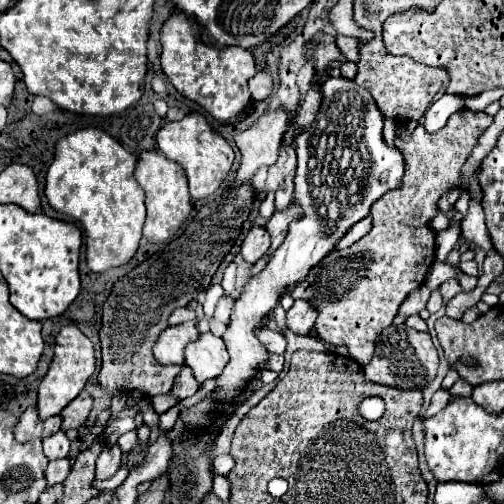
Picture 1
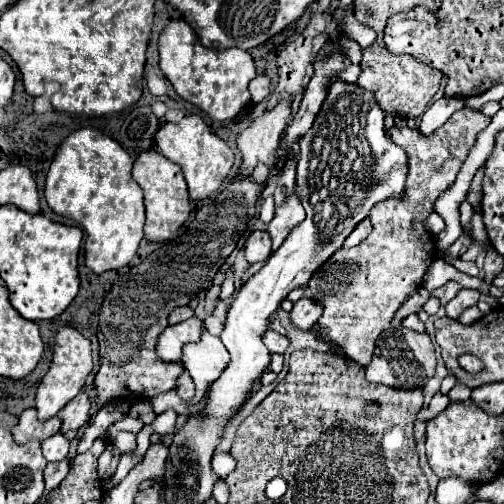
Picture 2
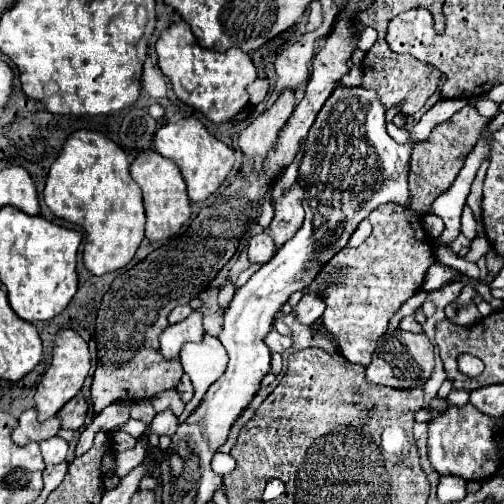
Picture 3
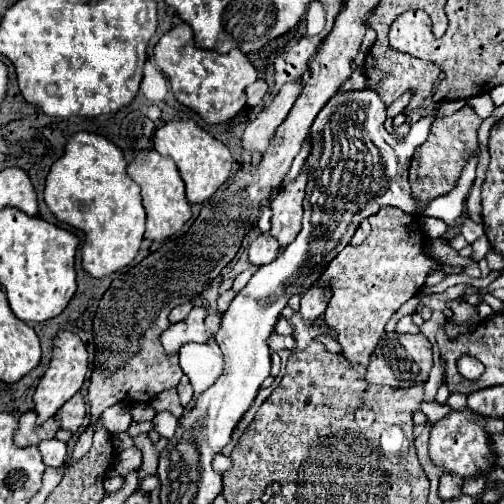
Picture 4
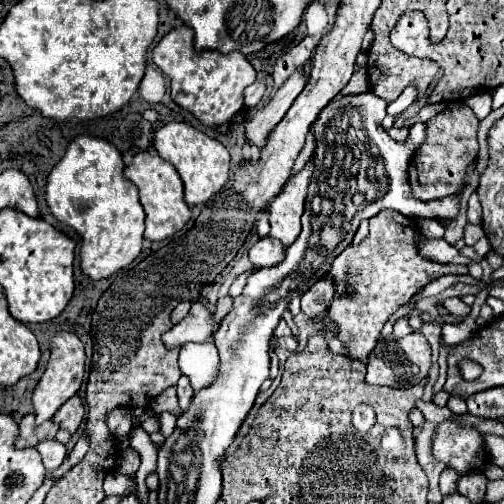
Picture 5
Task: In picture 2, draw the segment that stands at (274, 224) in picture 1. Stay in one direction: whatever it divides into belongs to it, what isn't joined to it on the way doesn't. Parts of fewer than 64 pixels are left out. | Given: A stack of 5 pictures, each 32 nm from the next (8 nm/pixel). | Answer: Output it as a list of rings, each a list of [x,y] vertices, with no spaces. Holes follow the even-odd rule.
[[[294,190],[284,204],[276,206],[276,214],[272,222],[268,224],[268,234],[272,238],[274,250],[280,248],[280,244],[286,240],[286,236],[292,232],[292,228],[298,224],[298,220],[304,220],[304,208],[298,200],[298,192]]]

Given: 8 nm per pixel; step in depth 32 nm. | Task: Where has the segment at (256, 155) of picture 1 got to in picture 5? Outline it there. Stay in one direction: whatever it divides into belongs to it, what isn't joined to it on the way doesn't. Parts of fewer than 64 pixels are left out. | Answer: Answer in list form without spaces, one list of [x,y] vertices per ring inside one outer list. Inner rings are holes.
[[[300,68],[278,88],[278,92],[272,96],[272,100],[264,108],[260,108],[254,114],[254,118],[246,124],[248,142],[262,148],[264,140],[268,138],[268,132],[284,118],[284,114],[288,112],[288,108],[292,106],[296,96],[304,90],[304,86],[306,86],[306,70]]]

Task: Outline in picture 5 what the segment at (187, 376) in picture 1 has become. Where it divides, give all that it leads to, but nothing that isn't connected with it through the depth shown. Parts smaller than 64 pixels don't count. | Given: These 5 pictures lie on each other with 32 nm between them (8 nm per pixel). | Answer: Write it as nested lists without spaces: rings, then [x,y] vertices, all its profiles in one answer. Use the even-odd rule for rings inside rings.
[[[180,376],[180,380],[178,380],[178,400],[180,400],[182,412],[186,412],[190,400],[192,400],[192,394],[194,394],[194,390],[190,386],[190,380],[186,376]]]

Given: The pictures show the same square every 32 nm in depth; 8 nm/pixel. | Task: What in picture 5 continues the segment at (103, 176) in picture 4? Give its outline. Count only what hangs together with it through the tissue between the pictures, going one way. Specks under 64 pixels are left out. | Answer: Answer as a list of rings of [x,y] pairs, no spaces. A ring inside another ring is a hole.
[[[78,136],[48,176],[46,202],[52,214],[80,236],[80,270],[92,280],[112,276],[142,252],[144,210],[138,200],[138,188],[124,178],[122,170],[122,156],[110,142]]]

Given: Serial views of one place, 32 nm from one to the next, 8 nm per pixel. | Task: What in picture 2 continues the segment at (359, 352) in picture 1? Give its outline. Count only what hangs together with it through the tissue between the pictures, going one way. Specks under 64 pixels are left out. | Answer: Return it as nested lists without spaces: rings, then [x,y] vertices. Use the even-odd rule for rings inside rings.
[[[464,106],[430,136],[420,136],[418,132],[406,128],[390,128],[392,140],[408,152],[404,200],[384,200],[376,204],[376,208],[370,212],[372,234],[356,248],[338,250],[330,262],[316,272],[308,286],[288,296],[290,300],[294,300],[294,296],[316,298],[320,296],[320,288],[330,288],[330,314],[334,312],[334,324],[330,324],[330,342],[342,348],[356,364],[370,364],[378,336],[390,326],[390,320],[402,302],[422,286],[428,266],[436,260],[436,248],[432,236],[424,228],[424,220],[432,214],[436,198],[456,180],[456,174],[470,148],[488,124],[488,116]]]

